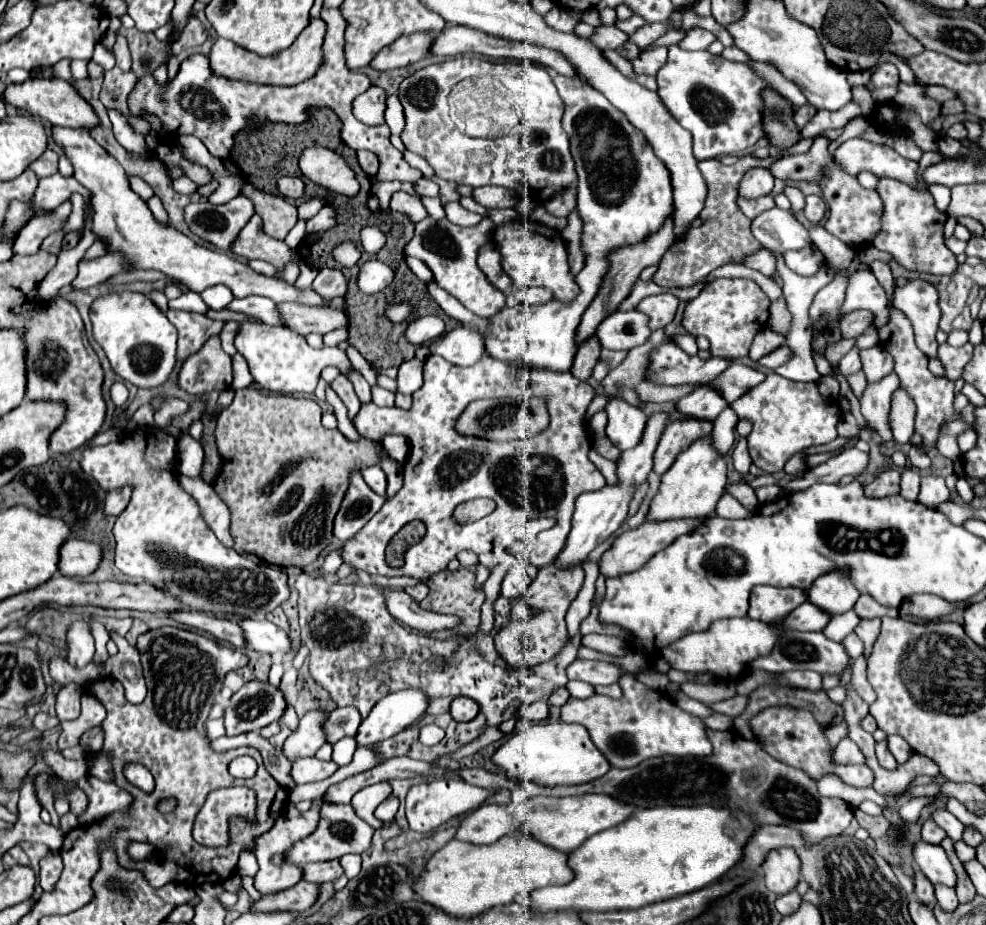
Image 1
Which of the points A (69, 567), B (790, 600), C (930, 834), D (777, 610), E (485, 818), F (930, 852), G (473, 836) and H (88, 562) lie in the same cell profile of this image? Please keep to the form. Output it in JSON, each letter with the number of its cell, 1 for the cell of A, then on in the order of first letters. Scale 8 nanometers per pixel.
{"A":1,"B":2,"C":3,"D":2,"E":4,"F":5,"G":4,"H":1}

